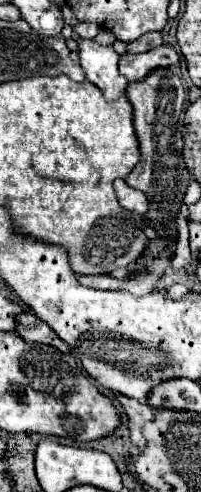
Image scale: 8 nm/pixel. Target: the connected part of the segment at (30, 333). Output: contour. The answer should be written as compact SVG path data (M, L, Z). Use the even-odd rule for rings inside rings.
M20 312L18 314L18 328L16 328L18 336L22 336L26 342L34 342L34 344L50 344L54 348L58 348L60 352L70 352L70 348L66 346L64 340L60 340L56 336L56 332L46 324L42 322L38 316L34 314L26 314L26 312Z

